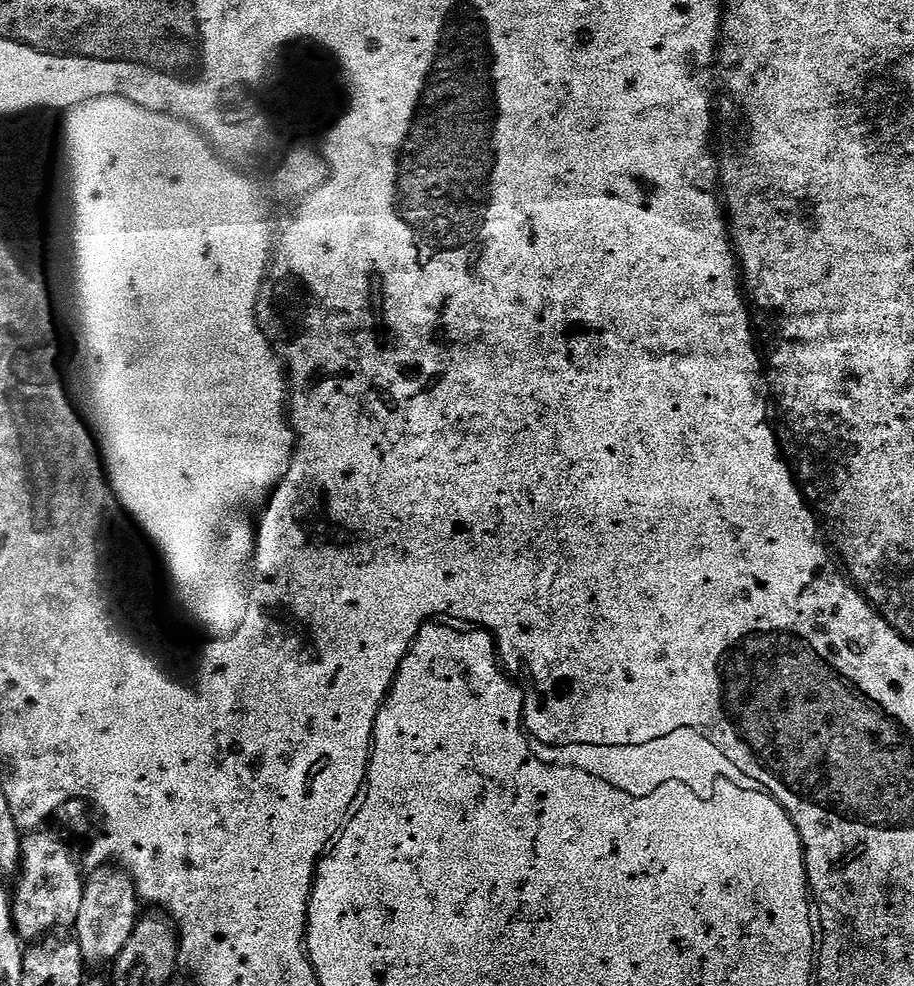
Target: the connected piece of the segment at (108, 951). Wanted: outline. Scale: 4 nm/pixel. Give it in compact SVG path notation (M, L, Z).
M101 866L84 880L82 908L74 925L74 932L76 932L74 933L74 939L82 950L82 958L85 965L105 964L105 966L108 966L122 954L122 948L126 946L126 942L130 942L130 934L134 930L138 919L136 904L138 905L138 897L136 895L135 883L128 873L119 866Z

